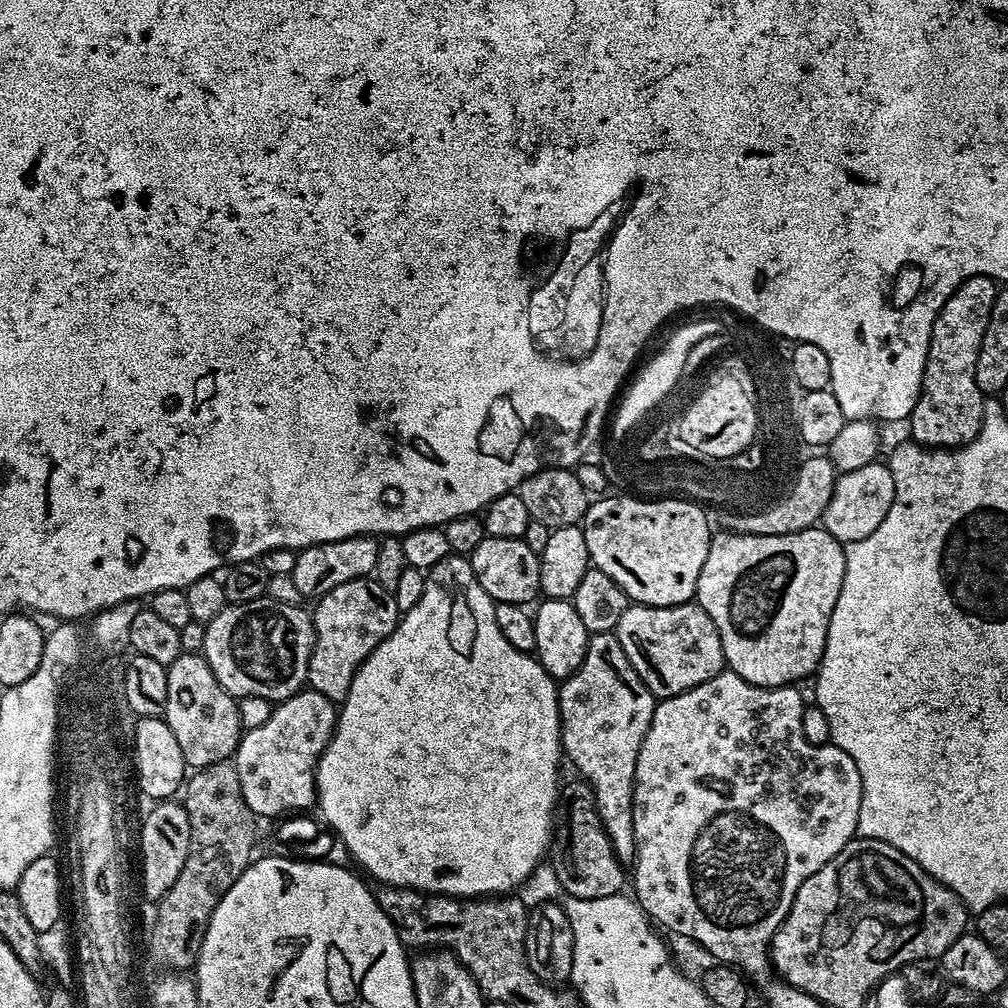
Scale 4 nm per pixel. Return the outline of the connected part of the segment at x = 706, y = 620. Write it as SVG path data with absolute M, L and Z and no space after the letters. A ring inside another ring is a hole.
M695 602L669 608L633 603L614 631L618 642L622 642L622 650L626 650L626 658L630 658L630 666L638 670L642 682L657 698L682 694L714 678L725 667L718 630L710 614Z

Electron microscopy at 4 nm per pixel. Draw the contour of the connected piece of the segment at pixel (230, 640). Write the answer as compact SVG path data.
M261 598L245 604L229 604L206 625L206 642L203 658L210 666L214 678L234 698L257 696L273 702L285 700L305 687L308 678L308 663L316 634L312 630L312 618L307 611L303 612L299 603L278 602Z

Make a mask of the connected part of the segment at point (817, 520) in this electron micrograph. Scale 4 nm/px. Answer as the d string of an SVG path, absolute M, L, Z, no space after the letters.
M812 454L808 461L799 465L791 488L770 509L762 512L745 512L732 514L727 527L733 532L748 532L751 536L781 536L782 534L798 534L807 528L817 527L821 523L826 506L834 494L836 477L835 466L829 462L827 455Z

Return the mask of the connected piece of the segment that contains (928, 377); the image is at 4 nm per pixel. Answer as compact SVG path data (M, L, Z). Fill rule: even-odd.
M975 276L964 280L956 287L954 294L950 294L950 298L938 313L932 327L932 340L928 343L920 396L916 399L910 417L911 439L915 443L923 444L924 447L933 450L951 450L964 447L979 434L984 421L986 396L974 378L974 370L978 366L978 350L982 346L982 334L986 334L986 322L990 322L990 310L994 306L997 291L997 281L991 280L988 276Z

